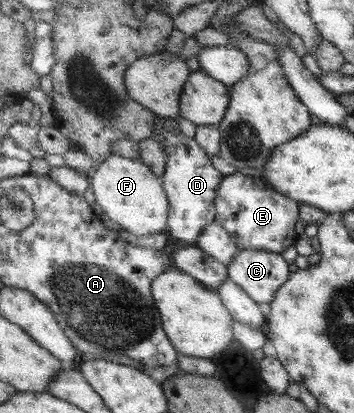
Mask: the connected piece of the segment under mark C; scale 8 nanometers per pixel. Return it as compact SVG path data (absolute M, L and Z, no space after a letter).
M253 249L240 250L228 270L229 278L264 308L274 301L278 290L293 274L282 254Z

